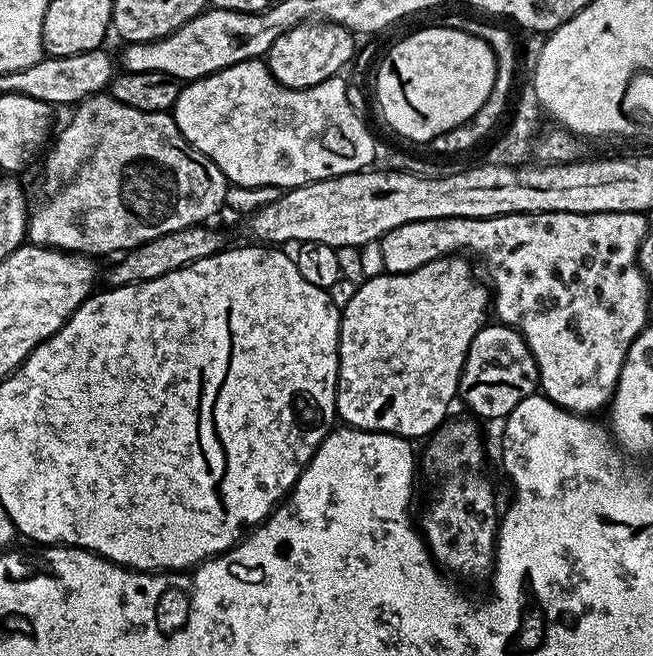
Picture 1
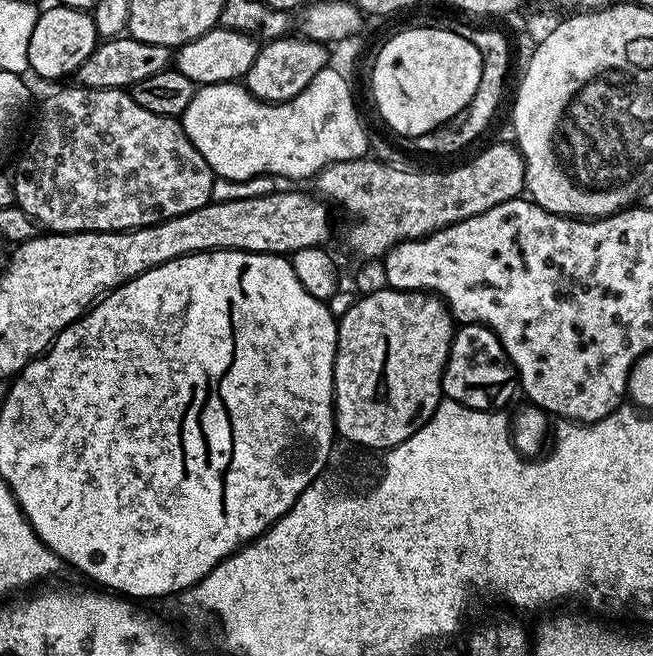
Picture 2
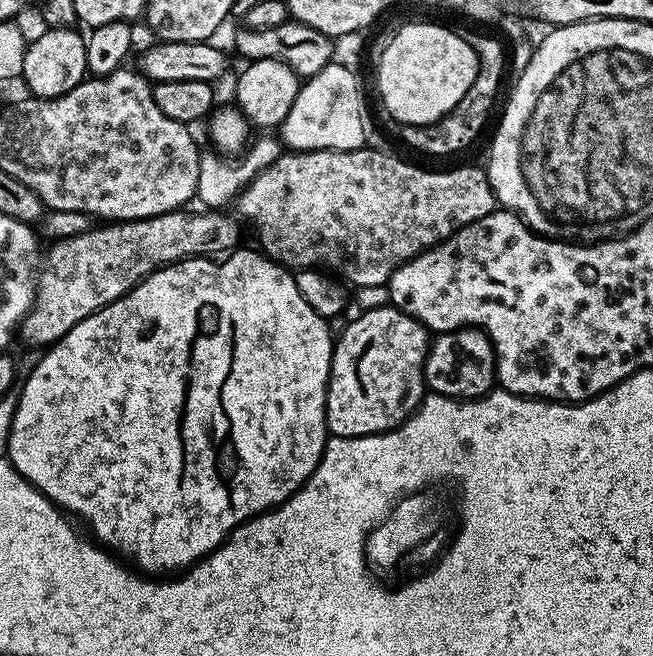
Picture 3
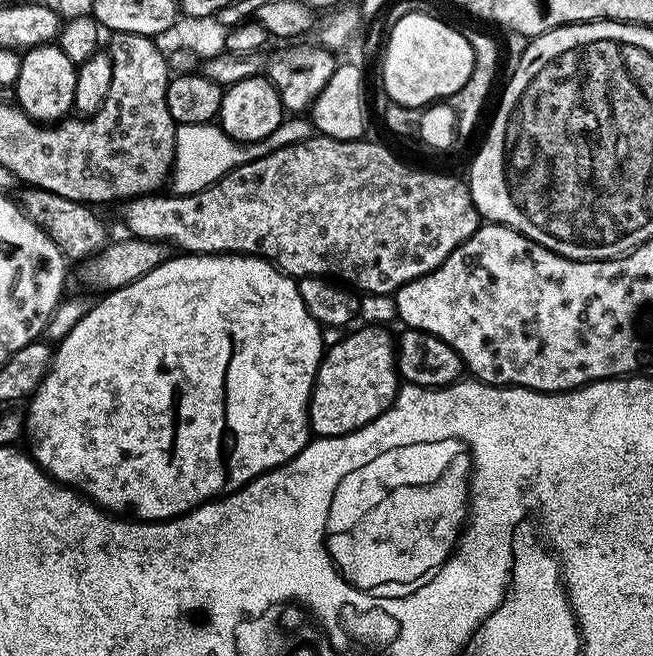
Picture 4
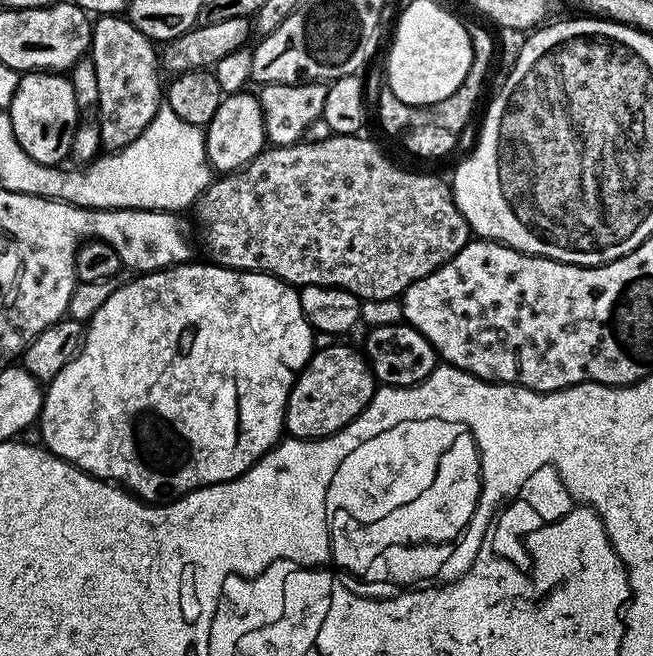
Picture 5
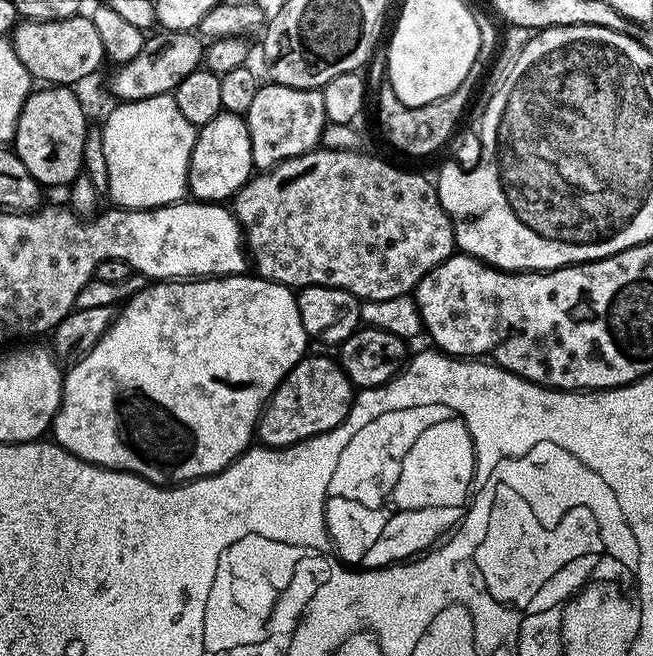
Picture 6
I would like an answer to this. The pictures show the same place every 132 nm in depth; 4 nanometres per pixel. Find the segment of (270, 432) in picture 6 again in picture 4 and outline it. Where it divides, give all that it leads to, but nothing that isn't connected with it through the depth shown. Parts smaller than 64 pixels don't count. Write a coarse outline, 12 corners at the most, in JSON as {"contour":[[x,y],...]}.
{"contour":[[360,326],[327,349],[308,403],[317,437],[392,405],[394,336]]}

